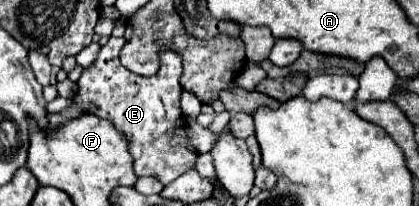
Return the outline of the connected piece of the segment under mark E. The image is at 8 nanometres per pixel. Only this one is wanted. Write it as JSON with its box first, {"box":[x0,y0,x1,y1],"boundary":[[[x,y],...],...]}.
{"box":[49,37,199,185],"boundary":[[[109,37],[109,41],[101,47],[95,63],[83,69],[83,75],[77,81],[73,103],[61,113],[49,115],[49,121],[55,125],[55,129],[83,113],[93,113],[111,121],[129,139],[129,149],[135,157],[135,173],[139,177],[157,177],[163,185],[169,185],[185,171],[195,169],[195,161],[199,157],[199,153],[189,143],[185,129],[177,129],[183,119],[179,105],[183,91],[179,85],[181,57],[179,53],[163,51],[159,73],[153,77],[141,77],[121,65],[119,53],[123,45],[123,37]]]}

